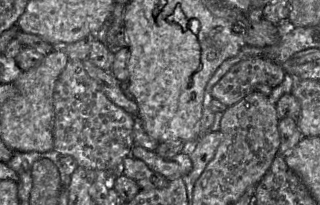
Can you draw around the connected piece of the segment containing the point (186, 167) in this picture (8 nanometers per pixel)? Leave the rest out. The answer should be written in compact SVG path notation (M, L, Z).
M134 145L131 155L143 161L153 172L167 178L182 178L192 169L192 161L188 152L181 152L171 158L162 158L155 151L149 151Z

